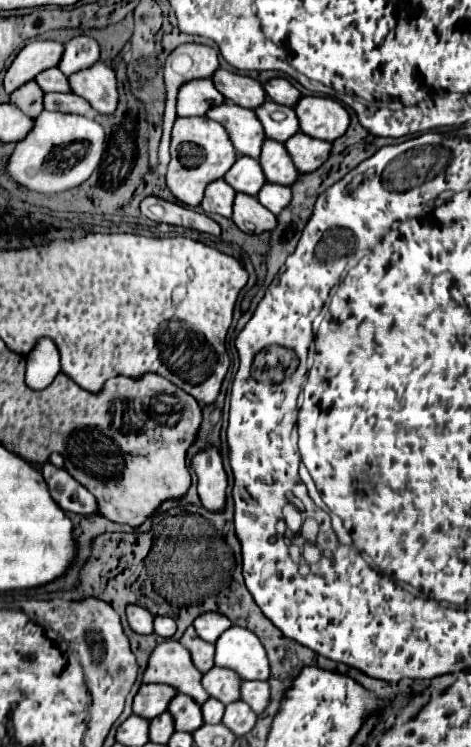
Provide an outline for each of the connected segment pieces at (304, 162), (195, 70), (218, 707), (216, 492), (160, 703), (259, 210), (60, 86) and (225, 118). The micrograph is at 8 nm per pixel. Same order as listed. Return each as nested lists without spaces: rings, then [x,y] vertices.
[[[298,131],[292,135],[292,139],[284,143],[284,147],[288,149],[288,155],[292,157],[296,169],[300,173],[310,173],[312,169],[318,169],[326,161],[332,143],[308,137],[306,133]]]
[[[184,43],[178,45],[164,61],[164,81],[168,81],[166,93],[172,93],[176,97],[176,89],[190,81],[190,79],[202,79],[212,77],[212,73],[218,69],[218,51],[208,45],[198,43]]]
[[[214,697],[208,699],[208,703],[202,703],[202,715],[206,723],[220,723],[222,715],[224,715],[224,705],[220,701],[216,701]]]
[[[214,445],[204,447],[192,457],[192,467],[198,475],[198,495],[202,505],[210,511],[220,511],[226,501],[228,477],[222,467],[220,453]]]
[[[140,685],[132,701],[132,711],[138,717],[152,719],[166,711],[168,701],[174,695],[176,695],[176,689],[172,689],[170,685]]]
[[[236,193],[232,207],[232,221],[246,233],[262,233],[274,229],[276,215],[268,213],[268,209],[264,209],[256,201],[256,197]]]
[[[56,67],[44,69],[44,73],[38,73],[34,79],[36,79],[36,83],[40,85],[40,89],[42,89],[44,93],[52,93],[52,91],[58,91],[58,93],[70,93],[68,77],[64,77],[62,71],[56,69]]]
[[[224,101],[224,105],[214,105],[212,109],[208,109],[206,117],[218,121],[228,131],[238,155],[250,155],[258,159],[266,135],[252,109]]]

